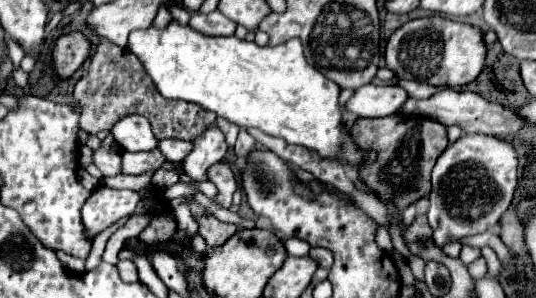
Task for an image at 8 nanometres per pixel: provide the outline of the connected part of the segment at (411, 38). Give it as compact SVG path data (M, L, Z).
M442 16L418 18L398 28L386 46L386 66L398 76L432 86L464 86L478 78L486 62L484 32L478 26L454 22Z

